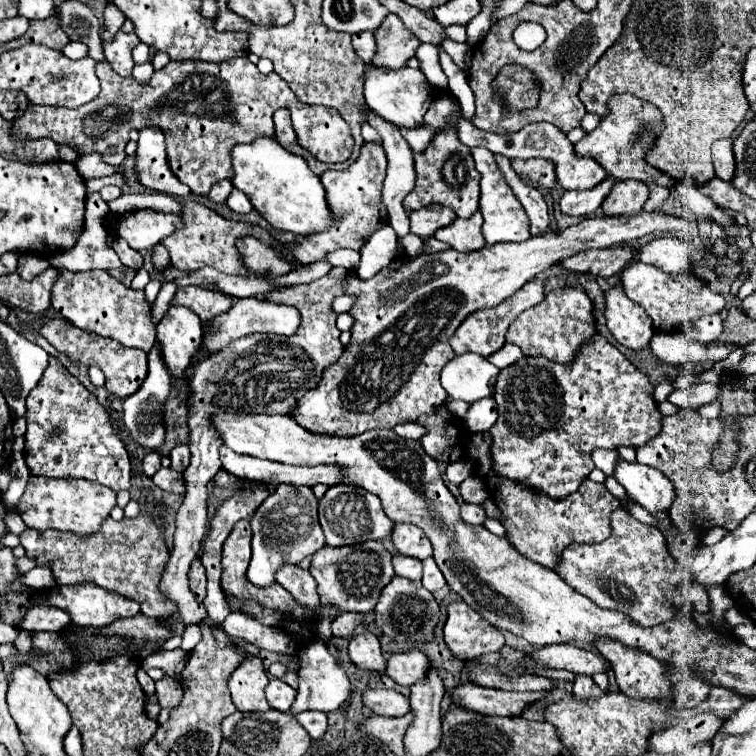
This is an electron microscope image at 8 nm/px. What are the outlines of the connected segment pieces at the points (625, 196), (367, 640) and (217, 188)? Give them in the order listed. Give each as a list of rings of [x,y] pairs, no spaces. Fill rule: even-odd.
[[[617,181],[611,195],[603,201],[601,209],[607,217],[621,217],[621,215],[637,215],[645,201],[649,199],[649,187],[643,181]]]
[[[367,631],[363,635],[353,637],[353,641],[349,643],[349,657],[363,671],[371,669],[385,673],[385,659],[381,655],[379,639]]]
[[[231,179],[219,181],[219,183],[215,183],[215,185],[211,187],[209,199],[215,201],[215,203],[223,203],[223,201],[231,195],[231,191],[233,191],[233,181],[231,181]]]

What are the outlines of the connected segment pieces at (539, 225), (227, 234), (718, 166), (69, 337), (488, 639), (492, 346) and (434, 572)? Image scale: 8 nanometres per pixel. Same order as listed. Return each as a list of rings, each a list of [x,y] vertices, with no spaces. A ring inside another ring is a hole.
[[[495,155],[495,163],[501,169],[501,173],[505,175],[505,181],[509,183],[509,187],[513,189],[515,197],[521,201],[521,205],[525,207],[529,219],[531,219],[531,235],[539,235],[549,227],[549,209],[543,201],[543,195],[539,193],[539,189],[535,189],[533,185],[529,185],[527,181],[523,181],[513,169],[509,159],[505,159],[503,155]]]
[[[185,199],[181,201],[183,205],[183,221],[185,227],[175,231],[175,235],[169,235],[167,239],[163,239],[161,243],[167,247],[169,255],[171,255],[171,265],[181,269],[181,271],[197,271],[205,265],[227,273],[227,275],[241,275],[241,277],[251,277],[249,271],[245,271],[245,263],[241,263],[241,253],[237,251],[237,239],[245,237],[245,235],[253,235],[257,239],[261,239],[263,243],[269,243],[277,249],[281,249],[279,241],[275,241],[269,231],[265,231],[259,225],[251,225],[251,223],[243,223],[243,221],[233,221],[233,219],[225,219],[221,217],[217,211],[193,201],[193,199]]]
[[[717,139],[713,143],[713,163],[715,163],[715,175],[719,179],[731,181],[735,171],[735,157],[733,157],[733,139]]]
[[[49,319],[41,329],[39,333],[59,351],[59,353],[65,353],[71,361],[79,361],[79,365],[85,365],[85,367],[91,367],[91,365],[97,365],[101,367],[101,371],[105,373],[105,389],[119,397],[119,399],[125,399],[129,395],[133,395],[139,385],[143,383],[145,379],[145,371],[147,371],[147,353],[141,351],[141,349],[127,349],[123,347],[121,343],[109,339],[109,337],[97,337],[97,335],[91,335],[91,333],[85,333],[81,329],[77,329],[73,323],[67,323],[67,319]]]
[[[465,601],[451,603],[447,609],[445,643],[459,659],[477,659],[487,653],[501,651],[505,637],[497,627],[489,625],[475,611],[467,611]]]
[[[531,279],[529,283],[525,283],[525,287],[521,287],[521,291],[517,291],[515,295],[511,295],[509,299],[505,299],[505,303],[499,303],[497,307],[489,307],[485,311],[475,311],[473,315],[469,315],[461,327],[457,327],[457,331],[451,337],[451,347],[457,355],[463,355],[467,351],[489,357],[491,353],[499,351],[505,345],[505,335],[509,331],[509,325],[529,307],[541,303],[545,299],[545,281],[541,279]]]
[[[429,557],[429,559],[423,561],[423,579],[421,581],[423,581],[423,587],[427,591],[431,591],[431,593],[437,591],[437,589],[441,589],[445,585],[445,577],[439,571],[439,567],[437,567],[437,563],[435,563],[433,557]]]

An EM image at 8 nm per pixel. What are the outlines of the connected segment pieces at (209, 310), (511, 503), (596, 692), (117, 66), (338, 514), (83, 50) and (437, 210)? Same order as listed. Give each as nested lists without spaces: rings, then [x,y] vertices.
[[[179,287],[171,303],[179,303],[193,309],[205,325],[209,323],[209,319],[225,313],[235,303],[235,297],[225,295],[221,291],[209,291],[203,287]]]
[[[473,433],[467,445],[467,459],[475,465],[475,473],[483,477],[489,499],[501,509],[501,523],[507,531],[507,539],[525,555],[527,559],[555,569],[559,565],[561,553],[573,543],[601,543],[611,535],[609,517],[621,507],[621,501],[613,497],[603,483],[585,479],[579,489],[563,499],[549,499],[549,495],[539,493],[519,481],[509,481],[499,477],[491,465],[491,435]]]
[[[575,675],[573,693],[579,699],[589,699],[589,697],[601,697],[603,695],[603,691],[593,683],[593,677],[589,677],[589,675]]]
[[[119,31],[111,43],[103,43],[105,57],[111,63],[111,67],[121,77],[131,77],[133,73],[133,57],[131,51],[139,45],[139,37],[135,33],[123,33]]]
[[[333,485],[327,489],[325,497],[319,499],[319,523],[325,531],[325,539],[329,547],[331,545],[333,547],[357,545],[365,541],[381,541],[393,533],[393,525],[395,525],[385,515],[379,497],[353,485]]]
[[[69,43],[69,47],[65,47],[63,53],[67,57],[71,57],[71,59],[81,59],[81,57],[87,57],[89,55],[85,43]]]
[[[429,205],[419,211],[411,211],[409,219],[411,219],[411,233],[419,235],[421,239],[429,239],[437,229],[447,227],[457,217],[453,215],[453,211],[449,211],[449,207]]]

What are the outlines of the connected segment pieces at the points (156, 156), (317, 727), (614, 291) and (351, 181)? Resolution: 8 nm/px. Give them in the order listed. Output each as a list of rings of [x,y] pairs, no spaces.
[[[143,127],[139,129],[137,141],[137,167],[139,167],[139,181],[155,189],[159,193],[175,195],[175,197],[189,197],[191,191],[183,185],[169,169],[167,155],[165,155],[165,135],[159,127]]]
[[[303,711],[301,715],[297,715],[297,721],[307,729],[307,733],[311,735],[311,739],[323,739],[323,735],[327,733],[327,715],[319,713],[319,711]]]
[[[621,283],[605,291],[605,319],[611,335],[629,349],[647,347],[655,333],[647,313],[625,295]]]
[[[365,143],[353,165],[349,165],[343,171],[329,169],[321,175],[321,183],[325,185],[325,191],[329,191],[329,207],[333,207],[335,213],[341,213],[343,219],[325,233],[297,239],[297,247],[291,249],[295,261],[303,265],[313,263],[323,259],[325,253],[341,249],[341,247],[359,251],[369,241],[369,237],[387,223],[389,217],[385,213],[385,205],[381,203],[385,167],[387,167],[387,157],[381,143]]]

